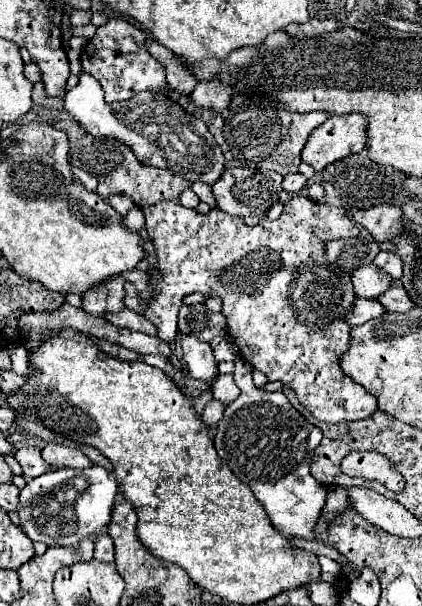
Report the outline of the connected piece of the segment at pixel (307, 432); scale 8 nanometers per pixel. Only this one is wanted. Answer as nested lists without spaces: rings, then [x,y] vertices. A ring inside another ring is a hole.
[[[235,360],[233,378],[241,394],[225,408],[217,424],[217,434],[213,438],[215,450],[231,472],[251,488],[255,500],[281,534],[315,540],[313,528],[325,506],[327,490],[311,476],[309,464],[323,434],[289,404],[283,392],[259,390],[251,380],[251,370],[253,368],[245,360]]]

